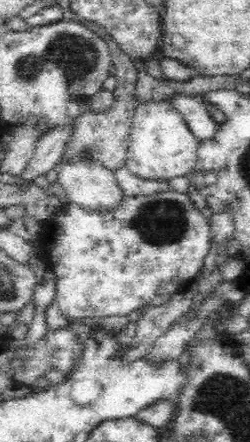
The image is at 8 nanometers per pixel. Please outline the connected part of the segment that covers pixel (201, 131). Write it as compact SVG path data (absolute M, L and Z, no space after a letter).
M178 96L170 102L186 113L190 129L201 141L212 141L218 134L219 123L208 113L206 107L195 102L192 96Z

